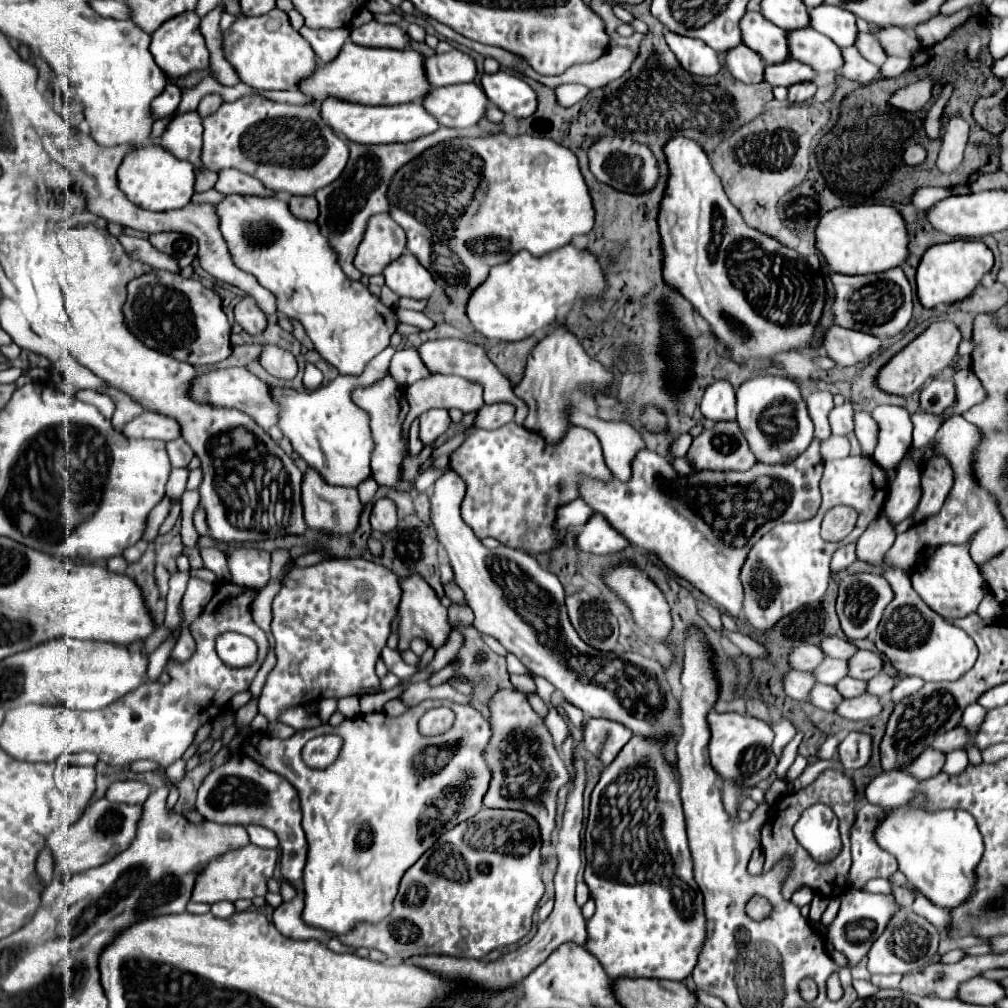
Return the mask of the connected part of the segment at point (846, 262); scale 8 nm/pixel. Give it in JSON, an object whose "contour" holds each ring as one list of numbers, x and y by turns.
{"contour":[[857,204,841,206,827,212,817,226,817,248,825,256,827,266,839,274,879,274,901,266,909,256,909,234,905,218,893,206,885,204]]}

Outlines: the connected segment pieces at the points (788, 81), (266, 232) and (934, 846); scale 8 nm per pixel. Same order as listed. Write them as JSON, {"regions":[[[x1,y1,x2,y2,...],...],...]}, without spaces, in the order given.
{"regions":[[[787,60,787,64,775,64,767,66,767,82,773,86,793,86,801,82,813,82,815,80,813,68,807,68,807,64,801,64,797,60]],[[239,194,225,196,225,200,217,204,217,212,219,230,231,250,235,264,241,270,253,274,263,288,273,292,273,296,277,298,277,310,303,324,315,350,323,360,335,366,339,374,359,374,371,358,375,358,389,346,389,338,397,326,395,310,383,306,363,282,351,282,343,274,341,266,337,264,337,252,331,248,329,240,321,234,315,222,295,218,287,202,281,198,257,198]],[[901,806,885,812,885,820,877,824,873,836,885,852,897,858,905,878,933,904,939,904,941,908,955,908,955,904,967,900,971,894,975,882,975,864,979,864,983,856,983,836,969,812,923,812]]]}

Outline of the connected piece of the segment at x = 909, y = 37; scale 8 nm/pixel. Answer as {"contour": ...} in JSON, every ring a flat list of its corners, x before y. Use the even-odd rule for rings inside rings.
{"contour":[[883,28,875,36,879,36,879,42,883,44,889,56,911,58,921,48,919,38,903,28]]}

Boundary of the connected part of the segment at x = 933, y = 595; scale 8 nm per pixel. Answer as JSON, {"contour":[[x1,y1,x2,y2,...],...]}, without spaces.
{"contour":[[945,544,938,547,935,556,921,563,910,580,915,592,947,620,963,618,977,612,977,606,985,596,985,582,969,556,969,544]]}

